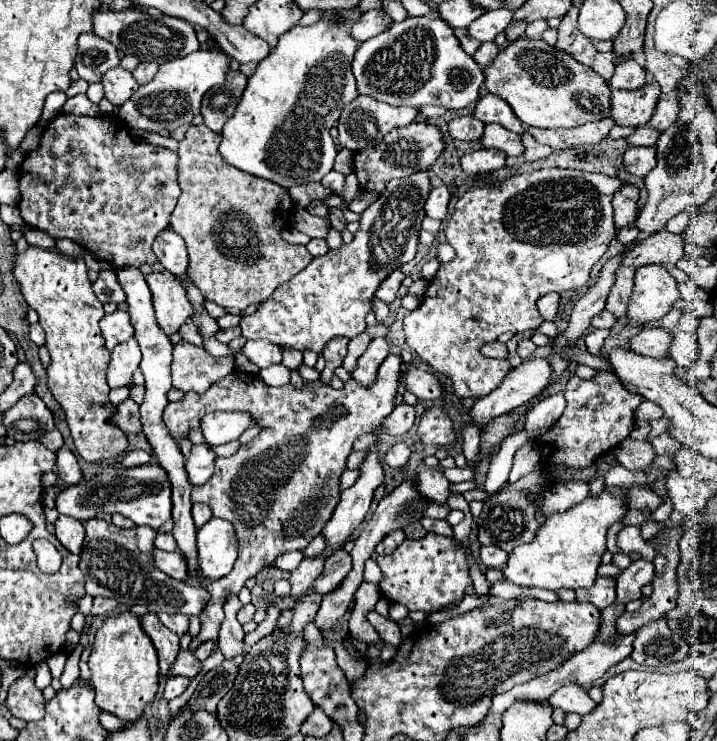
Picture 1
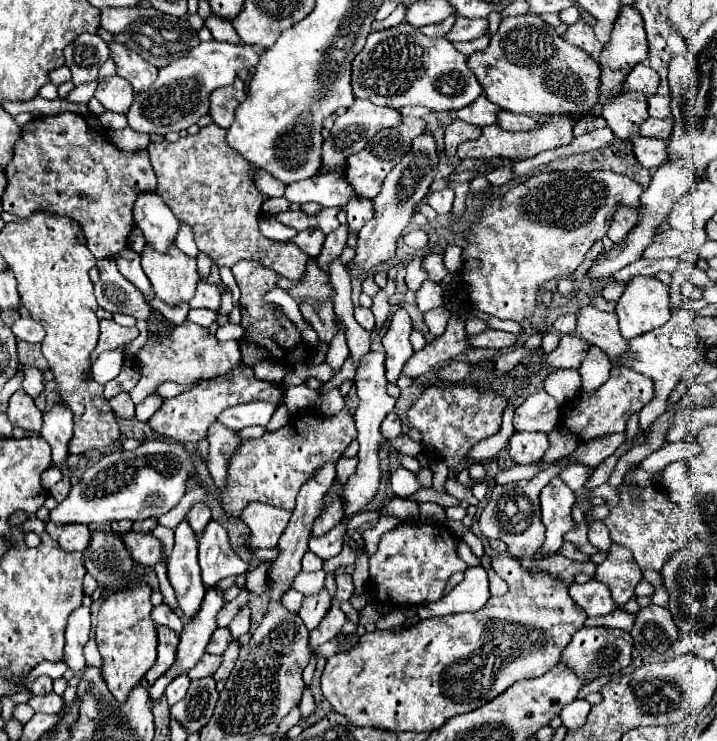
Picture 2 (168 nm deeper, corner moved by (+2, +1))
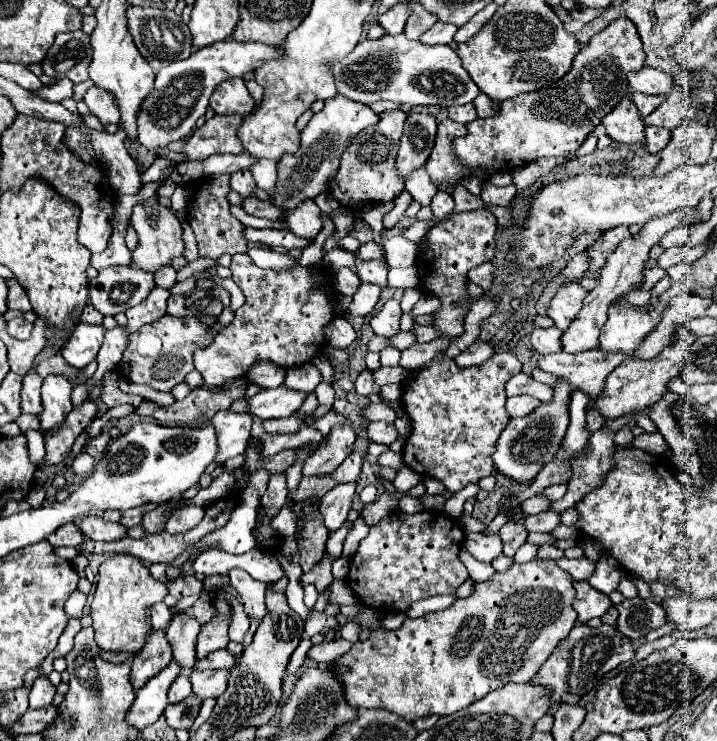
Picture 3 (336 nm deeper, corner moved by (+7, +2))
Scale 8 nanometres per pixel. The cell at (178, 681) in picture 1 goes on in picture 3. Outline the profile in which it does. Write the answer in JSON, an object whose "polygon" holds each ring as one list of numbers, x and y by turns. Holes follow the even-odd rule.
{"polygon":[[182,673,182,675,176,677,176,681,172,683,172,687,168,689,168,701,170,701,170,703,180,703,180,701,186,699,190,693,192,693,192,687,190,687,188,675]]}

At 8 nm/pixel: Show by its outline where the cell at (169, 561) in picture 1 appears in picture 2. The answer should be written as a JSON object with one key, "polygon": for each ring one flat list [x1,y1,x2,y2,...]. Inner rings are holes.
{"polygon":[[133,530,123,532,121,542,125,544,125,548,129,550,129,554,135,562,141,562,145,566,155,566,161,560,163,544,149,532,147,534,139,534]]}

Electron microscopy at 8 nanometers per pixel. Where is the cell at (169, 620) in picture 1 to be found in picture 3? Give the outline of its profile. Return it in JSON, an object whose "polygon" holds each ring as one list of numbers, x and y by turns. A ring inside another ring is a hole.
{"polygon":[[164,603,152,605,152,609,150,609,150,621,152,621,154,629,166,629,170,619,172,619,172,611]]}

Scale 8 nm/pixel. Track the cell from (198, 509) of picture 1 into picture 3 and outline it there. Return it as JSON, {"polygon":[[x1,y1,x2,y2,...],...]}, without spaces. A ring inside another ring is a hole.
{"polygon":[[188,505,182,507,178,511,174,511,174,515,168,519,166,523,166,531,168,533,188,533,192,527,196,527,204,517,204,507,200,505]]}

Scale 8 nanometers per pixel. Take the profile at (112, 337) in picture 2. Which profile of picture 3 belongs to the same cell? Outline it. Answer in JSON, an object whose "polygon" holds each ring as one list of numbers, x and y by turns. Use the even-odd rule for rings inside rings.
{"polygon":[[78,323,72,331,70,341,64,345,64,359,74,367,86,367,90,361,96,359,96,353,104,341,104,327]]}

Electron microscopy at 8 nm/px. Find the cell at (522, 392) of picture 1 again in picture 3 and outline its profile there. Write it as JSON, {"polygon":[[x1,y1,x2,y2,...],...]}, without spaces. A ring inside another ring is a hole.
{"polygon":[[678,209,678,211,672,211,670,215,652,219,652,221,648,221,648,223,640,229,640,233,632,235,630,239,622,241,622,243,616,247,616,251,608,257,606,265,600,269,600,277,598,277,598,281,596,281,596,287,586,295,584,307,582,307,578,319,574,319,572,325,568,327,568,331,562,333,562,339,560,339,560,341,562,341,562,351,564,351,564,353,574,355,574,353,582,353,582,351,590,351,590,349,598,349,598,347,600,347,598,337,600,337,600,331,602,331,602,327,604,327,604,323,606,323,606,319,608,319,608,307,610,307,610,303,616,301,618,297,630,293,630,291,642,289,642,285,644,285,644,265,646,265,646,261,648,261,648,251,650,251,654,245,658,245,660,239,662,239,672,227,676,227,676,225,680,225,680,223,686,223,688,215,690,215,690,209]]}

